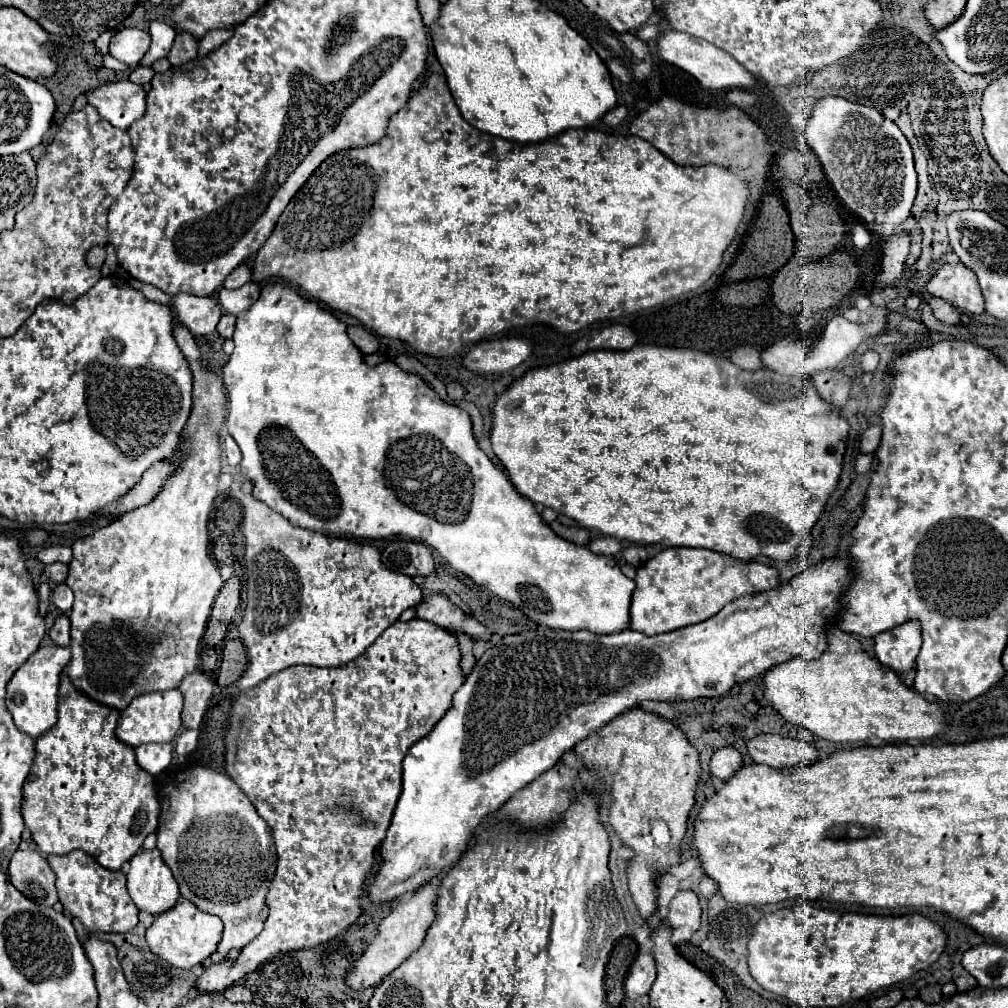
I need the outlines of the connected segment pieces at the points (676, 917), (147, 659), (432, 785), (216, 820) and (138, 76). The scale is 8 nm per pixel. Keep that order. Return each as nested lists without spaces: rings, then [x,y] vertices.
[[[680,890],[670,906],[668,906],[668,916],[666,922],[672,928],[680,928],[680,926],[690,926],[692,930],[700,928],[700,916],[702,916],[702,908],[698,902],[698,896],[692,890]]]
[[[174,328],[174,338],[178,342],[178,346],[182,348],[182,354],[186,356],[188,360],[188,366],[190,366],[190,372],[194,376],[194,388],[192,388],[192,414],[188,418],[188,424],[184,428],[184,444],[180,444],[180,460],[174,468],[174,472],[170,474],[170,478],[164,482],[162,490],[154,496],[154,500],[146,506],[140,506],[140,508],[134,508],[132,512],[126,512],[124,516],[120,516],[118,520],[112,520],[108,526],[102,526],[102,528],[96,528],[94,532],[90,532],[88,536],[80,538],[74,542],[72,550],[74,550],[74,556],[72,556],[72,562],[68,564],[70,566],[70,574],[68,574],[68,580],[66,584],[72,588],[74,592],[74,604],[72,604],[72,610],[70,610],[70,622],[72,622],[72,644],[70,644],[70,650],[72,650],[72,662],[70,662],[70,678],[72,682],[76,684],[76,688],[84,690],[84,694],[88,694],[92,700],[100,702],[100,704],[106,704],[110,708],[118,708],[118,710],[124,710],[136,696],[142,696],[142,694],[148,694],[152,690],[170,690],[170,688],[178,688],[180,680],[188,674],[192,674],[198,666],[198,650],[200,650],[200,640],[202,640],[202,634],[204,634],[204,628],[206,628],[206,622],[208,622],[208,616],[212,612],[212,604],[224,584],[222,576],[220,576],[220,568],[216,566],[216,562],[212,560],[210,552],[208,552],[208,544],[210,544],[210,538],[208,538],[208,520],[210,520],[210,512],[212,512],[212,506],[214,506],[214,498],[218,496],[218,476],[222,474],[222,444],[220,444],[220,430],[226,426],[226,412],[228,412],[228,394],[226,394],[226,386],[224,386],[224,380],[218,372],[210,370],[208,366],[204,366],[202,358],[200,358],[200,350],[198,350],[198,344],[194,340],[194,336],[186,330],[186,328]]]
[[[826,560],[770,592],[736,598],[712,620],[660,636],[644,636],[634,630],[596,636],[584,630],[564,632],[554,628],[500,636],[478,658],[470,676],[456,690],[448,712],[428,736],[408,750],[402,762],[402,794],[380,848],[384,864],[368,892],[372,902],[398,900],[458,862],[470,832],[480,828],[518,790],[550,770],[576,742],[606,726],[618,714],[636,708],[644,700],[720,696],[736,682],[762,676],[768,668],[792,656],[818,658],[826,650],[824,628],[836,622],[840,596],[848,588],[850,578],[848,560]]]
[[[192,766],[186,770],[178,786],[166,784],[160,798],[160,826],[158,826],[158,850],[164,862],[170,866],[174,880],[180,886],[180,894],[196,904],[202,912],[216,914],[224,922],[224,934],[218,944],[218,956],[226,958],[230,950],[242,950],[264,928],[268,916],[266,892],[276,868],[276,850],[272,842],[272,830],[250,804],[246,794],[230,780],[228,774],[216,772],[204,766]]]
[[[136,66],[130,72],[130,80],[136,84],[148,84],[152,80],[152,76],[154,76],[154,70],[146,68],[146,66]]]

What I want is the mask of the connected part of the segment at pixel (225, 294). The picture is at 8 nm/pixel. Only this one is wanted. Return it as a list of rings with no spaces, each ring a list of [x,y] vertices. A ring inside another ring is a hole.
[[[248,282],[244,284],[242,288],[236,288],[236,290],[226,290],[222,288],[218,292],[218,300],[222,304],[222,308],[228,312],[228,314],[240,314],[240,312],[246,312],[260,296],[260,286],[254,284],[254,282]]]

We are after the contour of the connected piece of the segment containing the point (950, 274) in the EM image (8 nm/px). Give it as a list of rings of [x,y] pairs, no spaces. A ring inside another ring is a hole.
[[[942,264],[942,268],[928,282],[926,292],[950,302],[952,306],[980,314],[984,312],[984,298],[974,272],[968,272],[964,264]]]

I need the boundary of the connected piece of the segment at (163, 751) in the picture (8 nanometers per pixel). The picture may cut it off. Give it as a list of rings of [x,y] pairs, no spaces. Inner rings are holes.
[[[142,744],[136,748],[136,760],[146,772],[150,772],[152,776],[158,776],[172,762],[172,746],[170,744]]]

